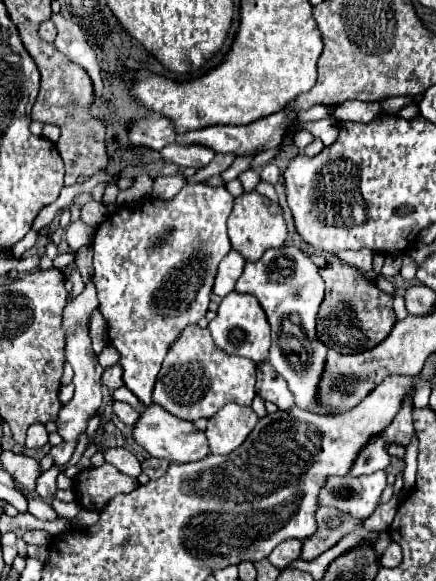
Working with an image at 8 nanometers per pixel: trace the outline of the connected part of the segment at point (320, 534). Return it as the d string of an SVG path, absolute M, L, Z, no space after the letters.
M319 508L317 510L317 532L311 538L303 540L303 560L313 560L321 552L335 546L343 536L347 536L355 528L357 520L349 514L343 514L335 508Z

